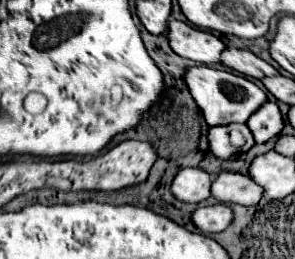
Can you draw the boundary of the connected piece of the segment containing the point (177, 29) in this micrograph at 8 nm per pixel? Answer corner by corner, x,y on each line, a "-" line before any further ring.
172,21
172,31
168,33
168,39
170,39
170,47
174,47
174,51
178,55
182,55
184,59
192,59
192,61
204,63
204,65
216,65
216,63
220,63
222,51
226,49
224,41
220,41
212,33
194,29
194,27
190,27
188,23
182,23
182,21

